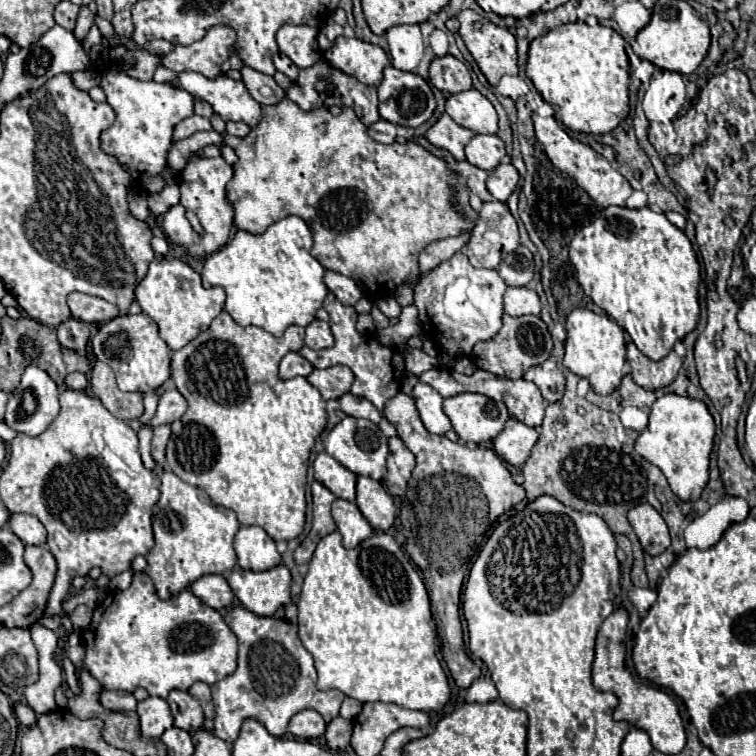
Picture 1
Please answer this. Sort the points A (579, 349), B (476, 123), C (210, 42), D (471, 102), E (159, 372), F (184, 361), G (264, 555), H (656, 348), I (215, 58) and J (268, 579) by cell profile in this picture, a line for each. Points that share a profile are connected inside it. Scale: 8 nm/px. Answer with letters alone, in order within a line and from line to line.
A
B D
C I
E
F
G
H
J

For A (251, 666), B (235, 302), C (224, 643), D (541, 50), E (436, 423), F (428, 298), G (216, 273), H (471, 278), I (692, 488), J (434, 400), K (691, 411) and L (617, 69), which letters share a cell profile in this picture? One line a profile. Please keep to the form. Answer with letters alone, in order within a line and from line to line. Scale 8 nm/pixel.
A
B G
C
D L
E J
F H
I K

